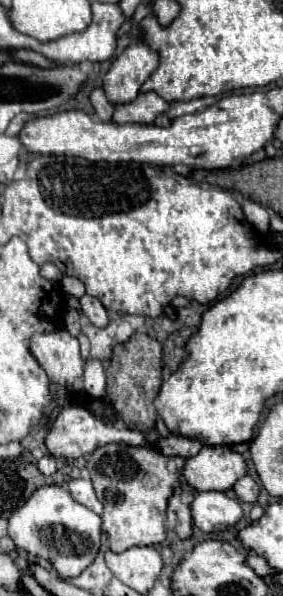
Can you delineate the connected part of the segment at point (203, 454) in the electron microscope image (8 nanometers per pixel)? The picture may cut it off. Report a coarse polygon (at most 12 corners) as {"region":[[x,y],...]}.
{"region":[[204,446],[182,476],[198,492],[226,492],[244,474],[244,458]]}

